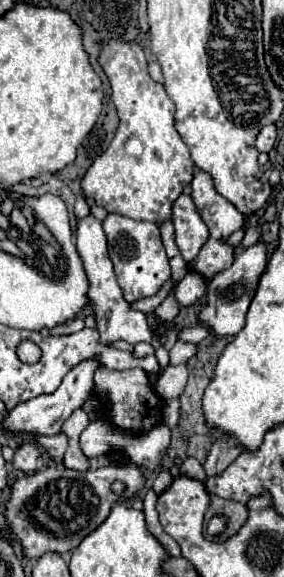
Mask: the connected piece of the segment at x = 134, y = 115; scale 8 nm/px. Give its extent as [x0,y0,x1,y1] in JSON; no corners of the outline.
[81,42,195,224]

